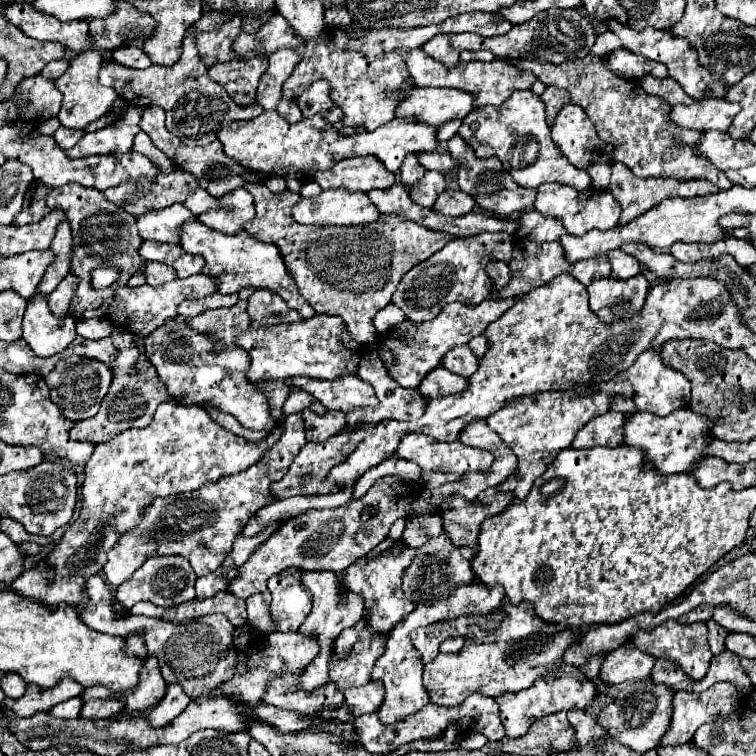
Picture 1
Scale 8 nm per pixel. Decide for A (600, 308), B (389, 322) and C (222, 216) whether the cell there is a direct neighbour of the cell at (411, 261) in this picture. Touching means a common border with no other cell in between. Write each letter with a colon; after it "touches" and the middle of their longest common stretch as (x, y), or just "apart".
A: apart
B: touches (372, 321)
C: touches (253, 204)

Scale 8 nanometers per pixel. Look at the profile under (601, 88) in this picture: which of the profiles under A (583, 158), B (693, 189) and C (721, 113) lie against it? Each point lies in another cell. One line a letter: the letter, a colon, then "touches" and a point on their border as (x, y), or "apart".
A: touches (595, 128)
B: touches (663, 176)
C: touches (672, 120)

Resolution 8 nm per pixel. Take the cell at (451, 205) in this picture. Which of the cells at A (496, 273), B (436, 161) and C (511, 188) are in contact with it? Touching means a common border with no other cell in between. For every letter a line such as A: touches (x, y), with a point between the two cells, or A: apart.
A: apart
B: apart
C: touches (470, 195)

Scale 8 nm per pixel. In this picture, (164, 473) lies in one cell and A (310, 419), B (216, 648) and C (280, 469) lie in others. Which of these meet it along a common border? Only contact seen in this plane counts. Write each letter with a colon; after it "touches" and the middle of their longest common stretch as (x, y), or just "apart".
A: apart
B: touches (84, 592)
C: touches (186, 492)

